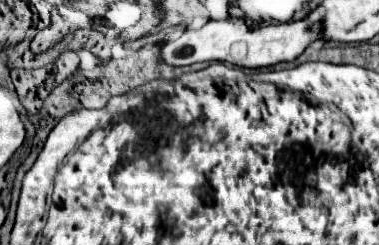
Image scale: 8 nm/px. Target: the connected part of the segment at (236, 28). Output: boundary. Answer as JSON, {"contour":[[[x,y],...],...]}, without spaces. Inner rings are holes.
{"contour":[[[227,18],[219,22],[207,22],[197,30],[185,30],[177,40],[161,44],[159,62],[169,66],[189,66],[197,62],[227,62],[241,68],[261,68],[273,66],[279,62],[289,62],[297,58],[307,44],[319,40],[321,26],[311,24],[309,20],[299,22],[285,22],[285,24],[271,24],[267,28],[251,30],[245,20]]]}

